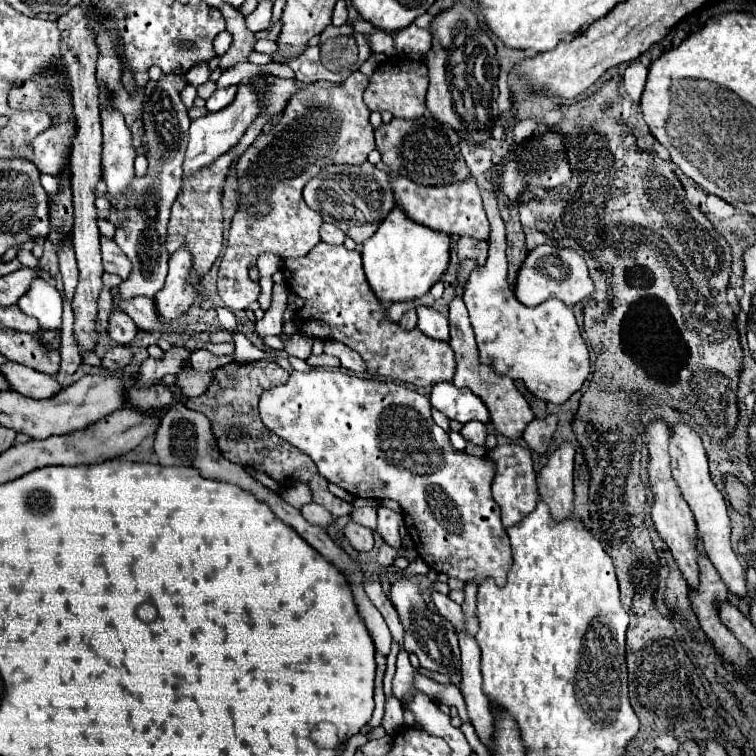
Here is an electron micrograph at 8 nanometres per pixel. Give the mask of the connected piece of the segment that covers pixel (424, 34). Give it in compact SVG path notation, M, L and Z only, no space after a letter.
M415 23L395 33L395 49L399 55L409 59L425 59L431 49L429 29L421 29Z

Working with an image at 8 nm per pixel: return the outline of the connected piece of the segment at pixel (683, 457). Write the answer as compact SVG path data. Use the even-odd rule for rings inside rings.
M675 425L675 429L671 431L669 453L671 453L673 477L675 477L685 501L689 503L689 507L695 515L699 539L703 541L703 547L707 551L709 561L719 571L719 575L721 575L723 583L727 585L729 593L737 595L739 599L747 599L745 569L741 567L739 557L733 553L733 547L731 547L731 521L729 521L729 515L727 515L727 505L725 505L723 495L717 491L715 483L709 477L707 457L705 457L705 449L701 445L701 437L687 425Z

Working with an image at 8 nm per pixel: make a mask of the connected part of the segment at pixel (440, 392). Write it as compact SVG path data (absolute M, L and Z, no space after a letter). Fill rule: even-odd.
M437 383L431 389L431 405L441 411L445 417L459 423L481 421L489 423L489 409L485 403L467 389L455 387L455 383Z

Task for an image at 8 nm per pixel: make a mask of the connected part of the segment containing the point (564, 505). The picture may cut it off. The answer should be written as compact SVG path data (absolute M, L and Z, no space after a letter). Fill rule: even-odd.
M565 441L547 457L545 467L537 475L539 495L559 521L573 513L573 459L575 449Z

